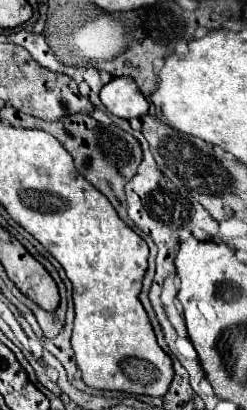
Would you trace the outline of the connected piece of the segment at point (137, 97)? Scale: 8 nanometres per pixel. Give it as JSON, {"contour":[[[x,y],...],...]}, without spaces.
{"contour":[[[113,77],[101,87],[99,99],[111,115],[117,115],[121,119],[143,117],[149,109],[147,99],[131,77]]]}

